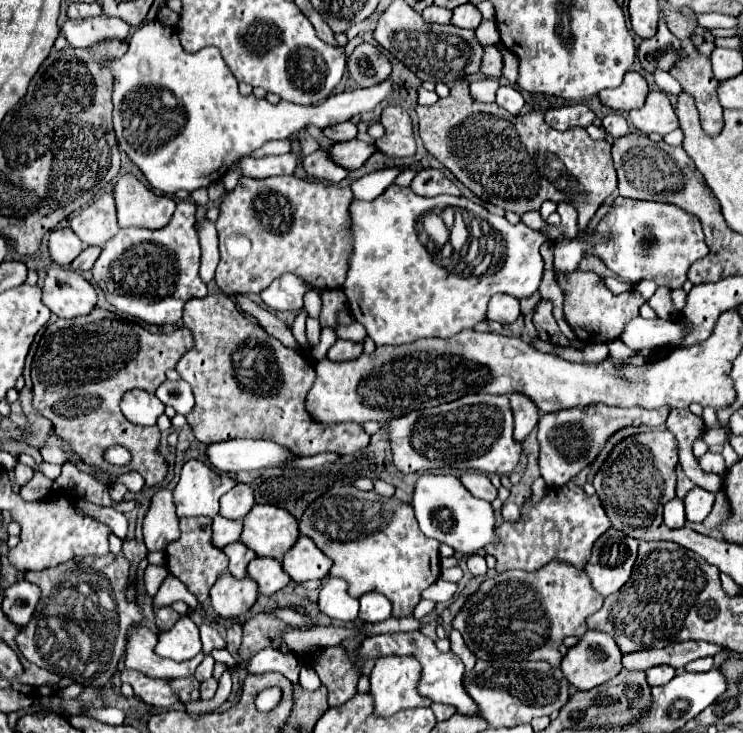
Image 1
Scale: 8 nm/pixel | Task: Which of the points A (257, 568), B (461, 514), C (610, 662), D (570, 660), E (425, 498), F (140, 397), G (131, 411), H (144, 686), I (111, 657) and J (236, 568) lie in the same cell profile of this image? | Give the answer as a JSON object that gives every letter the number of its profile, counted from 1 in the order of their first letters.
{"A":1,"B":2,"C":3,"D":3,"E":2,"F":4,"G":4,"H":5,"I":6,"J":7}

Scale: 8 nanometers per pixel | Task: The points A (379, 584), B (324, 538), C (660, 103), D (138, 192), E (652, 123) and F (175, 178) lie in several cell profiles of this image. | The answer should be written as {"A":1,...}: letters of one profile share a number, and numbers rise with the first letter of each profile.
{"A":1,"B":1,"C":2,"D":3,"E":2,"F":4}

